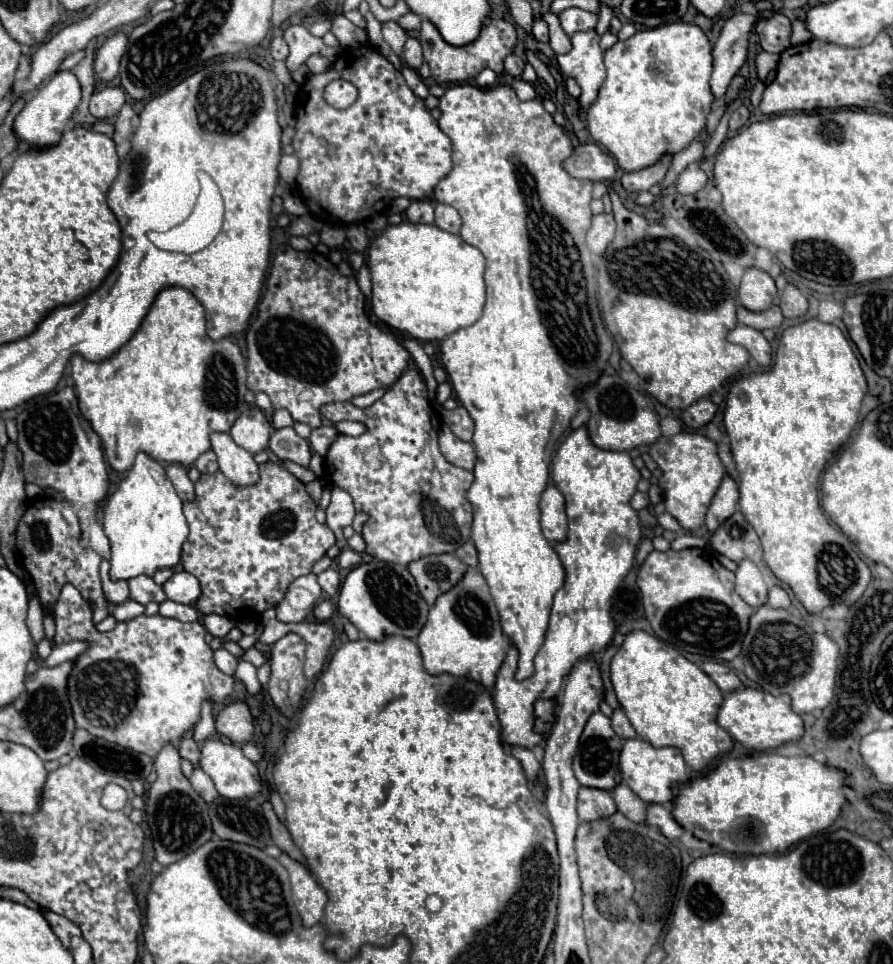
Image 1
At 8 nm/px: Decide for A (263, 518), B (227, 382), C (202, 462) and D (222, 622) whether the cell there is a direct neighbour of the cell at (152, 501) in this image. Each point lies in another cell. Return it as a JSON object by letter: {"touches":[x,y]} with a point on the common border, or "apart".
{"A":{"touches":[187,535]},"B":{"touches":[135,457]},"C":"apart","D":"apart"}

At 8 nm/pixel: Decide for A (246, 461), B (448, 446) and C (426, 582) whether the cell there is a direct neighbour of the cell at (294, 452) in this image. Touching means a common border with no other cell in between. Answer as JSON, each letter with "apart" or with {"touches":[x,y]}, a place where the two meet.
{"A":"apart","B":"apart","C":"apart"}

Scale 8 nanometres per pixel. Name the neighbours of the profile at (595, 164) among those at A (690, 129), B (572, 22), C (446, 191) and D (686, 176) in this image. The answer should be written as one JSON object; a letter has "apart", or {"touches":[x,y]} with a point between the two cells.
{"A":{"touches":[608,153]},"B":"apart","C":{"touches":[567,172]},"D":"apart"}

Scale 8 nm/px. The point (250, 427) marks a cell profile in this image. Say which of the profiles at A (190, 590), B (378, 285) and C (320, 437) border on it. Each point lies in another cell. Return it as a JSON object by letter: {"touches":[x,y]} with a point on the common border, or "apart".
{"A":"apart","B":"apart","C":"apart"}

